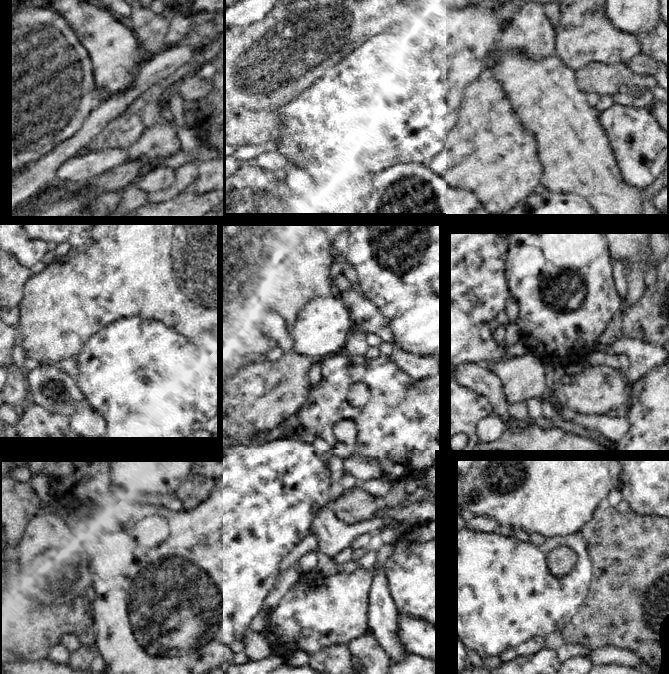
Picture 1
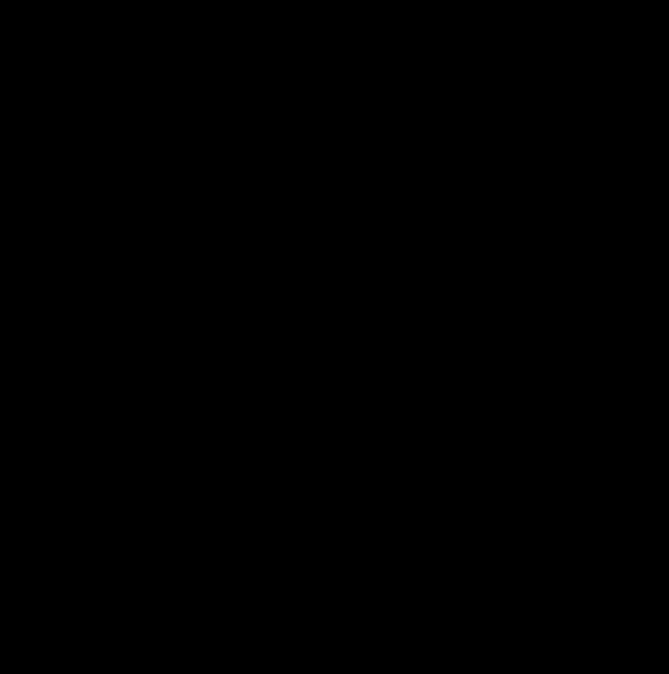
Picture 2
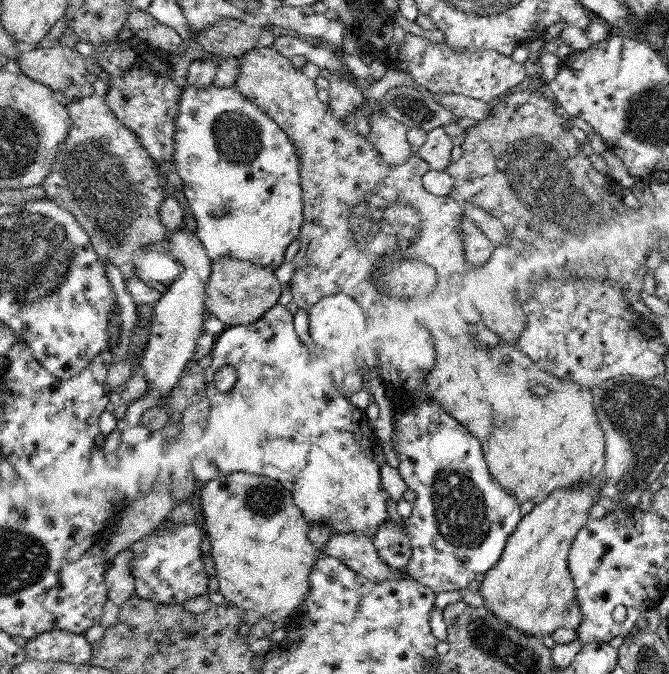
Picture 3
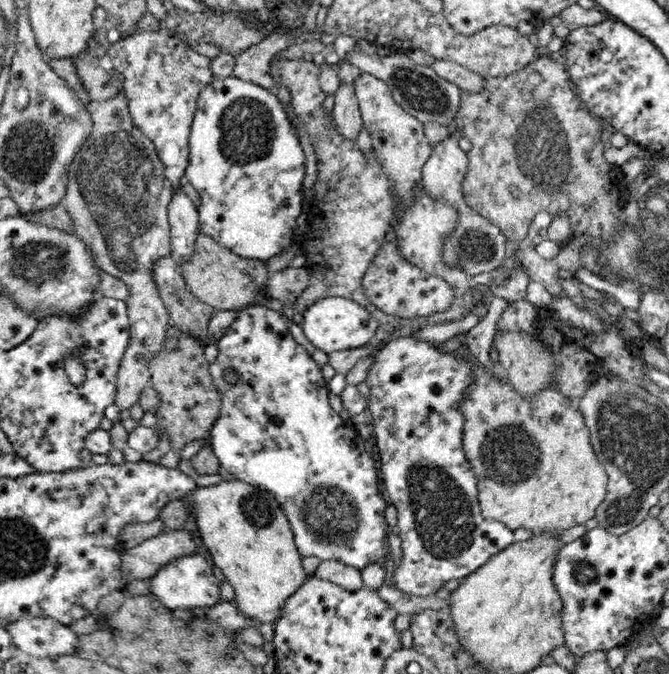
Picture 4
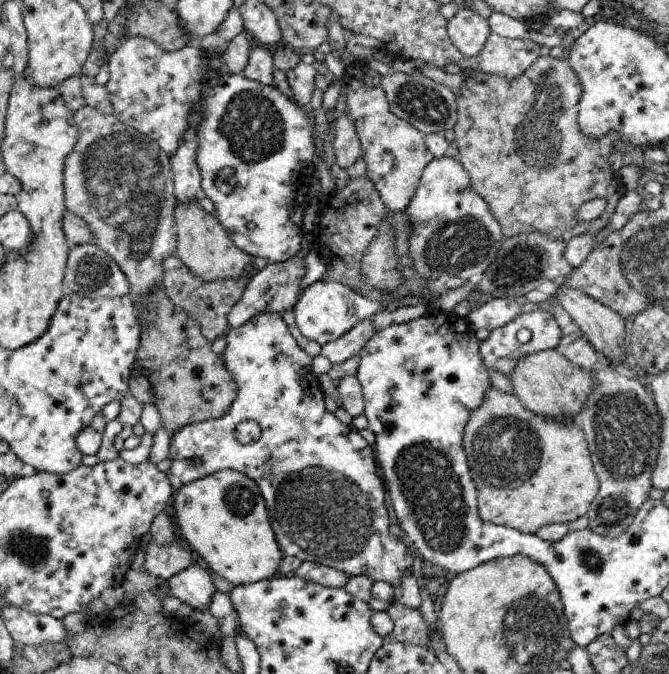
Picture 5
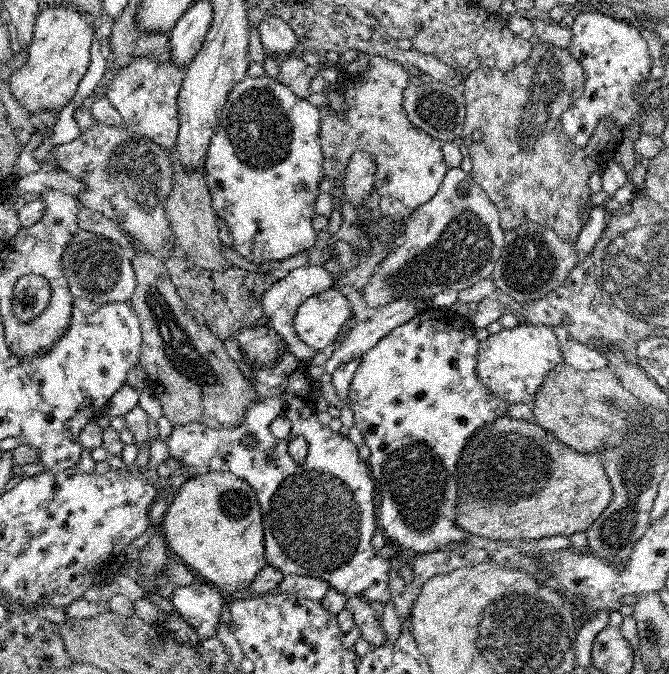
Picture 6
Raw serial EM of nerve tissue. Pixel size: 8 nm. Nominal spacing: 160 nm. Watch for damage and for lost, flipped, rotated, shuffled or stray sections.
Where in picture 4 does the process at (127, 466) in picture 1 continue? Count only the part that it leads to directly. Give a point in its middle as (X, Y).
(243, 156)

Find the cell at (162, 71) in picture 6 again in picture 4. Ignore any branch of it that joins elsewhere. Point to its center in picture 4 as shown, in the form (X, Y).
(162, 78)

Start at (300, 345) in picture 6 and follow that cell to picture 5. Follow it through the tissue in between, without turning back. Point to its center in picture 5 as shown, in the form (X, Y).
(274, 289)

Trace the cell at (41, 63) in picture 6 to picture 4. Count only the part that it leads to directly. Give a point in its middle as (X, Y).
(60, 7)

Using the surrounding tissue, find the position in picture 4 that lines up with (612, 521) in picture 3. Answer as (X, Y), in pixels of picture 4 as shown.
(612, 538)

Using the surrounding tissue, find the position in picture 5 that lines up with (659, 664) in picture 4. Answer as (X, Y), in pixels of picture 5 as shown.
(665, 652)

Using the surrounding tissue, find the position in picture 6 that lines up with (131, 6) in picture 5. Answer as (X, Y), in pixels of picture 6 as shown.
(138, 7)

